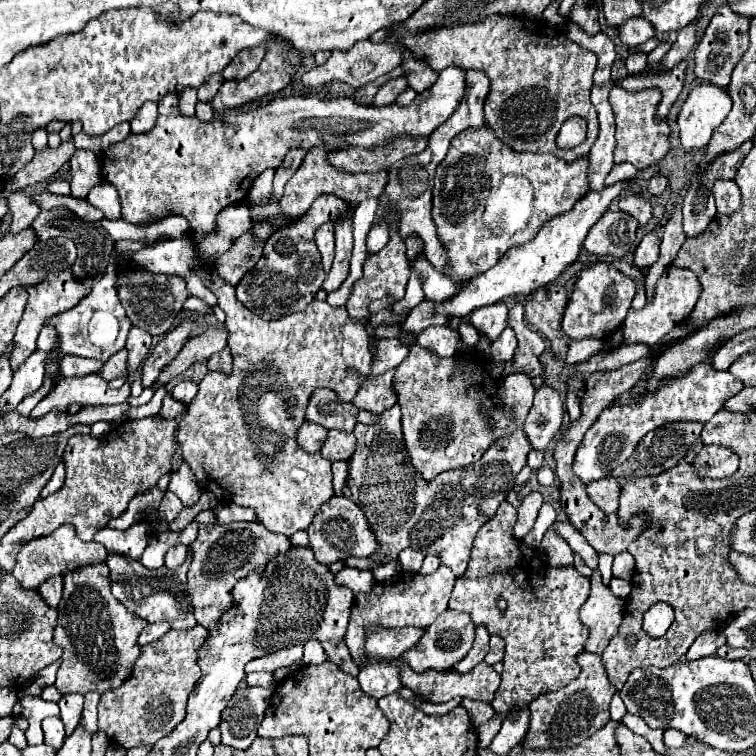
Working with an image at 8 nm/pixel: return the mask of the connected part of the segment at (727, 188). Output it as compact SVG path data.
M724 179L714 181L712 195L716 199L716 209L720 215L730 215L740 209L740 191L734 181L724 181Z

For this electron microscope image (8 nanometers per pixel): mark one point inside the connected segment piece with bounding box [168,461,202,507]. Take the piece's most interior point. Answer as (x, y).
(183, 483)

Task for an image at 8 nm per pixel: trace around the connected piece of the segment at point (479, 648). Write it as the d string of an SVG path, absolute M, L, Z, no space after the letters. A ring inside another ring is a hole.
M478 625L478 627L476 627L476 639L474 639L472 649L470 649L468 655L466 655L460 663L456 663L452 669L458 671L458 673L468 673L468 671L472 671L480 661L484 661L484 657L486 657L486 653L488 653L488 639L490 639L488 629L486 629L484 625Z

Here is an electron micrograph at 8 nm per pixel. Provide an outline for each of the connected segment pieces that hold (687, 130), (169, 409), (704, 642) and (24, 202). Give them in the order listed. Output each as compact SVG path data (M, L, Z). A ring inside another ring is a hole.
M710 83L694 87L678 115L680 143L686 151L706 147L712 131L726 119L732 99L726 89Z
M166 395L158 415L160 415L160 419L174 419L174 417L178 417L184 411L186 411L186 405L182 405L180 401L174 401L170 395Z
M704 631L704 633L692 643L692 647L688 649L686 659L688 659L688 661L696 661L696 659L702 659L702 657L710 657L710 655L714 655L716 649L722 647L724 643L726 643L724 633L720 633L720 631Z
M16 191L8 197L8 207L12 211L12 223L10 223L10 233L20 233L26 227L32 225L32 221L36 219L36 215L40 213L40 209L30 201L28 193Z

